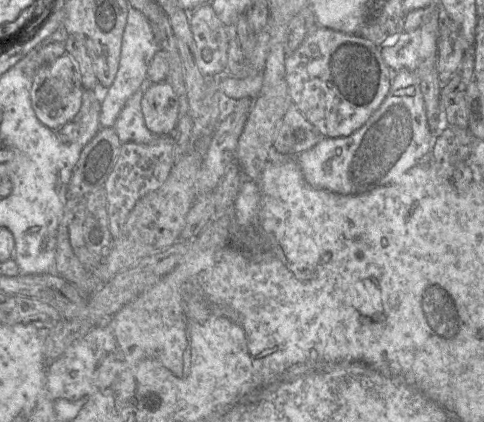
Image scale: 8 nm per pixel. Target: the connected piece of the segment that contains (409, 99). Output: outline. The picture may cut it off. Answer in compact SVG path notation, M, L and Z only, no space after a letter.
M401 70L393 73L388 95L362 127L346 137L322 138L314 147L295 158L310 186L340 195L355 196L393 184L411 168L427 160L433 145L434 135L427 123L418 76L411 71Z

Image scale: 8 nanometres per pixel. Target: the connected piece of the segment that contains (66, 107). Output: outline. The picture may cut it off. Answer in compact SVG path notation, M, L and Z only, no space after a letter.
M65 53L37 70L30 91L31 105L37 119L49 129L57 131L65 124L77 119L83 93L78 67Z

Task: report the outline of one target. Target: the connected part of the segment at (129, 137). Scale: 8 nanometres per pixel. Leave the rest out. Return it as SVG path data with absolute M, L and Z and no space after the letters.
M141 88L128 99L114 124L114 130L122 144L128 142L148 144L157 137L145 126L141 110L143 94Z

